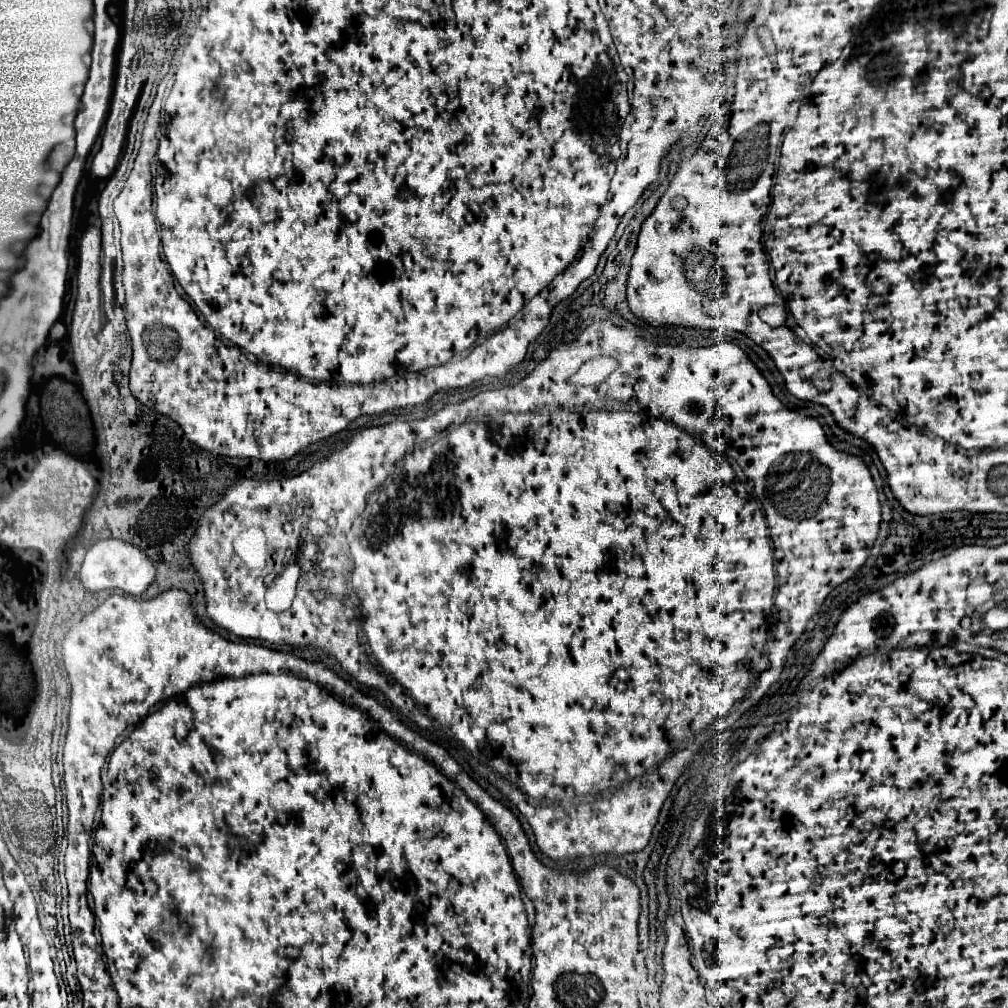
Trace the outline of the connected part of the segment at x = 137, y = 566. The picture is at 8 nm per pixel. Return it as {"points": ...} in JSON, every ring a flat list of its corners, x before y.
{"points":[[100,540,86,552,86,558,80,570,80,582,90,592,122,590,126,594,140,596,154,580,154,574,156,570,152,560,140,548,122,540]]}

